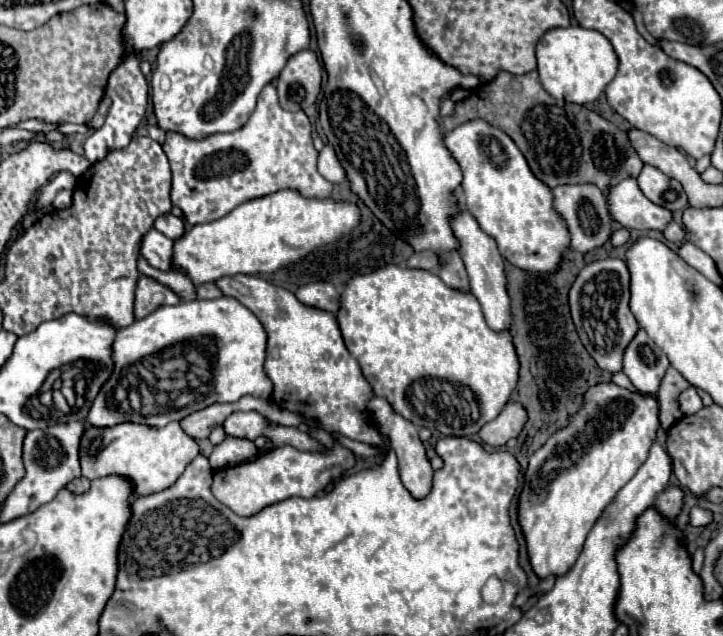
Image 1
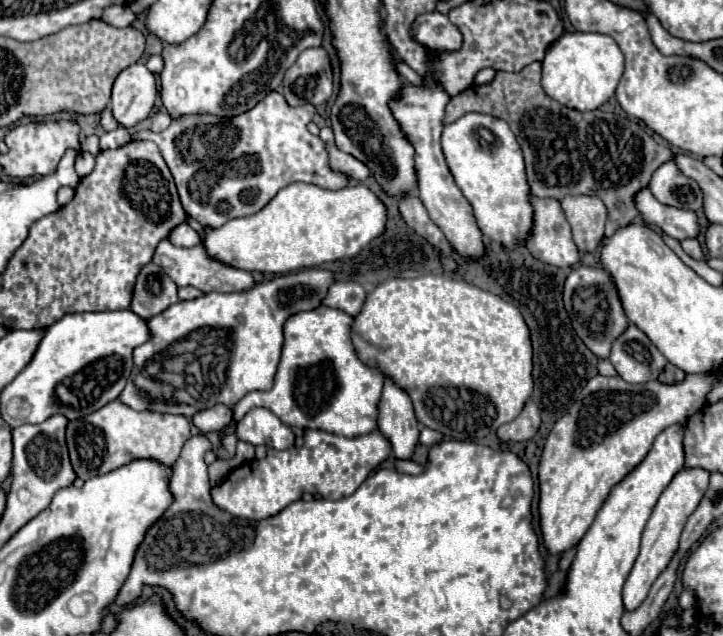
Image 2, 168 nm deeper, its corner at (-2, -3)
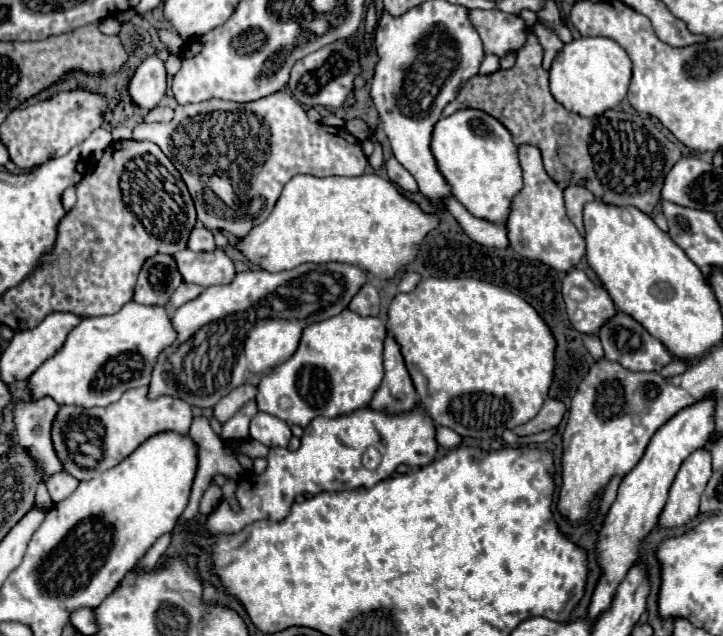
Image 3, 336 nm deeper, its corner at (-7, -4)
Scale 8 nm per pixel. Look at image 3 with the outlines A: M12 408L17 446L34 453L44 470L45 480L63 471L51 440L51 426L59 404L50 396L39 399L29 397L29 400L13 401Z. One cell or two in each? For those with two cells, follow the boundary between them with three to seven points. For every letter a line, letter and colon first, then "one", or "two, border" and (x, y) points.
A: one

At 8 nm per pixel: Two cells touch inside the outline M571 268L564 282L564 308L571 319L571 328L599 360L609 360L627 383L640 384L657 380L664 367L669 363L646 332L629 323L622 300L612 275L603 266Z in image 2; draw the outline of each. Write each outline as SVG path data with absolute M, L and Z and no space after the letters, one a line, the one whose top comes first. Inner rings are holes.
M580 264L571 268L564 282L564 308L571 319L571 328L586 347L593 351L599 360L609 360L611 344L626 331L629 321L622 308L622 300L612 275L603 266L593 265L594 267L582 267L583 264Z
M632 323L627 324L626 331L611 344L609 361L617 376L633 384L657 380L669 363L646 332Z

